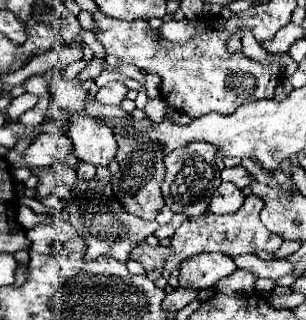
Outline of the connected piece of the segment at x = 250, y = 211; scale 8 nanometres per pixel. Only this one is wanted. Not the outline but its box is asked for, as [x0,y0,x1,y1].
[165,194,283,272]

